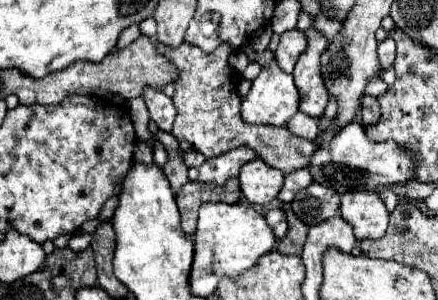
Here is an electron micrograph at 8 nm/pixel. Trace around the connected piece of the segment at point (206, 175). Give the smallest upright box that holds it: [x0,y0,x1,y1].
[197,148,247,186]

